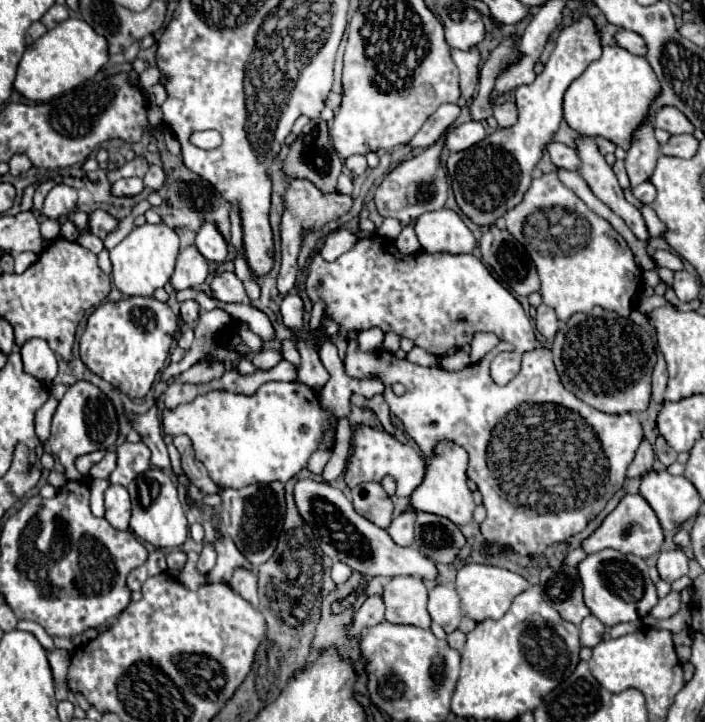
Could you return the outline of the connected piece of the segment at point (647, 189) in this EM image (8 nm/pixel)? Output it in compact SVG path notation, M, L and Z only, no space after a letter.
M645 181L645 183L641 183L639 187L633 189L633 195L635 195L641 203L653 203L653 201L655 201L655 193L657 193L657 189L653 187L651 181Z

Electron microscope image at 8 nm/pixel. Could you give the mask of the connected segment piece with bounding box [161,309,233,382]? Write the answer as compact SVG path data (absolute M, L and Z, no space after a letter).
M213 309L213 311L205 311L199 317L199 323L195 327L195 341L193 347L185 353L185 357L179 363L171 363L165 368L161 375L161 381L167 382L170 377L177 377L179 373L187 371L193 363L197 363L199 359L203 359L209 351L213 351L217 347L217 333L221 329L227 329L231 325L231 315L223 309Z

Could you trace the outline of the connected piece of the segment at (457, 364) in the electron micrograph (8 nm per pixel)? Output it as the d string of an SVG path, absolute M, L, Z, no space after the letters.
M458 350L455 354L444 357L440 360L440 366L448 371L458 371L470 365L469 355Z

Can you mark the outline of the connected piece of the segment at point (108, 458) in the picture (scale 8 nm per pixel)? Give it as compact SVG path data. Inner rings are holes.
M107 451L107 455L105 455L95 467L91 467L89 477L91 477L91 479L109 479L111 471L115 469L115 461L117 461L115 451Z

